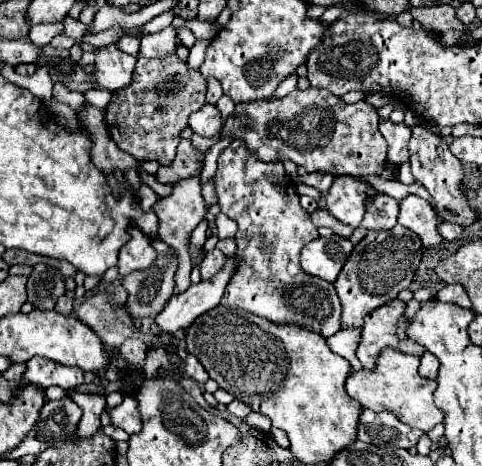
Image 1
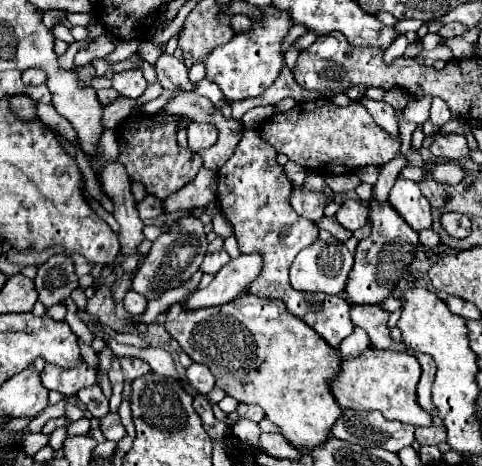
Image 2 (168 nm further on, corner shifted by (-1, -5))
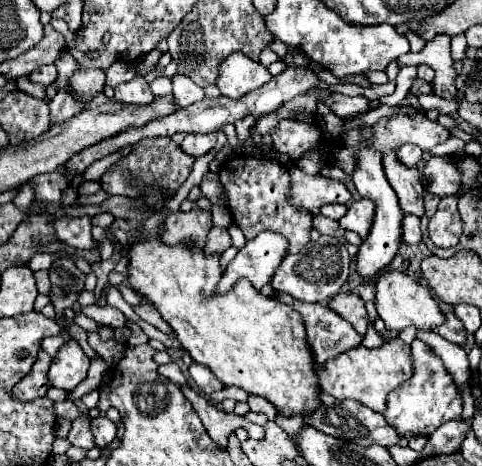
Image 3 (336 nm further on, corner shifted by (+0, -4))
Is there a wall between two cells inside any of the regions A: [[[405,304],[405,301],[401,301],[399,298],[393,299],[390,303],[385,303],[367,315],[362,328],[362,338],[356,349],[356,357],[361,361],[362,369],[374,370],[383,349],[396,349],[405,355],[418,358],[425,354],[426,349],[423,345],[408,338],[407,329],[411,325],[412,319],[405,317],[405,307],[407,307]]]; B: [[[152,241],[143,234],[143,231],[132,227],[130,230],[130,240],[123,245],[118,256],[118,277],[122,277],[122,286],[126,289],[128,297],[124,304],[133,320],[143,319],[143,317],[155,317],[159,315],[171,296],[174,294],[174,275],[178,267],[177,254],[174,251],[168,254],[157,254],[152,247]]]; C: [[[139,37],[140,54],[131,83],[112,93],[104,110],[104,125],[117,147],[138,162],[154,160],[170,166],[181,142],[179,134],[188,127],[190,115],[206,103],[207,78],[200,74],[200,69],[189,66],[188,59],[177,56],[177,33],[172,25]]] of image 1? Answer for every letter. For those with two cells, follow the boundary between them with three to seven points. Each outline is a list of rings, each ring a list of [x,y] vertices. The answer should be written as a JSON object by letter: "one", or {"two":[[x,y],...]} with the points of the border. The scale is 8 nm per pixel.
{"A":"one","B":{"two":[[158,254],[150,266],[133,270],[123,278]]},"C":{"two":[[140,54],[148,57],[163,57],[169,53],[175,54]]}}

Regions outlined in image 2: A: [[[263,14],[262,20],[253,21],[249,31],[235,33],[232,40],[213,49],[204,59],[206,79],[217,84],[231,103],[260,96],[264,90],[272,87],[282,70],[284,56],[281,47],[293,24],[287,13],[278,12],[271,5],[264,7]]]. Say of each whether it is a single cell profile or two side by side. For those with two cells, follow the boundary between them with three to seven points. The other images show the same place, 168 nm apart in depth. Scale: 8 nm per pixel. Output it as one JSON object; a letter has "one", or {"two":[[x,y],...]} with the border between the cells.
{"A":"one"}

